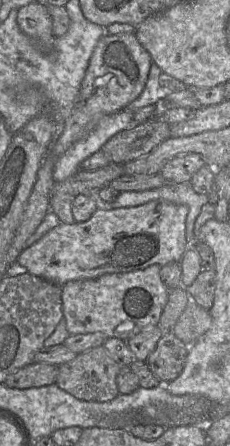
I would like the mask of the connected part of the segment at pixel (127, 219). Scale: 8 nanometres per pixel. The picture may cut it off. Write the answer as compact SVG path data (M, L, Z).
M153 200L140 206L97 209L85 222L60 224L23 249L17 263L37 277L59 286L69 281L94 279L105 274L143 270L151 265L180 262L188 249L186 205Z

